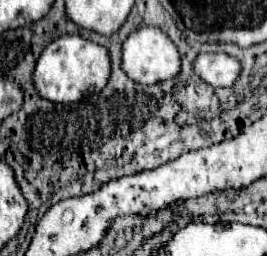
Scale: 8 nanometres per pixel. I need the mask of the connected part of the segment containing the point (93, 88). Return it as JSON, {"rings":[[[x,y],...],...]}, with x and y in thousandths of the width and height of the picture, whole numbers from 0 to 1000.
{"rings":[[[243,133],[199,156],[139,234],[131,266],[131,344],[154,383],[191,398],[288,398],[311,375],[386,352],[416,289],[416,211],[393,180],[356,172],[296,133]]]}

